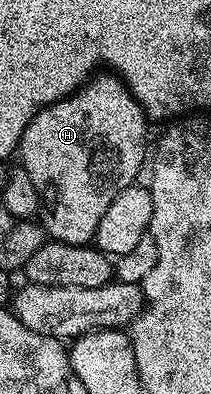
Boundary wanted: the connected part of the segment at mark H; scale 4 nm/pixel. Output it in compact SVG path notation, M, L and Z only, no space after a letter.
M109 71L90 76L76 93L40 109L31 123L27 123L19 146L19 165L31 175L31 183L35 183L35 191L39 191L39 221L52 240L76 245L87 245L94 240L99 221L111 201L134 184L136 172L151 145L149 128L151 122L141 104L133 98L120 76Z

